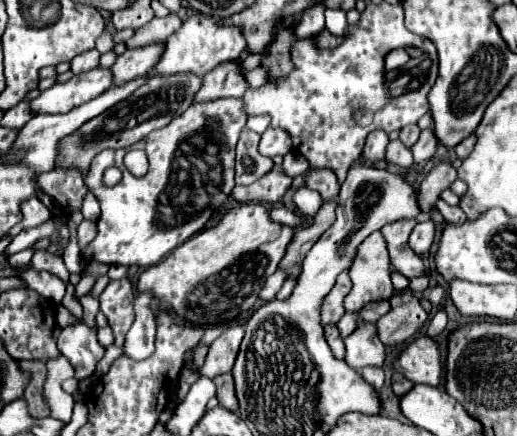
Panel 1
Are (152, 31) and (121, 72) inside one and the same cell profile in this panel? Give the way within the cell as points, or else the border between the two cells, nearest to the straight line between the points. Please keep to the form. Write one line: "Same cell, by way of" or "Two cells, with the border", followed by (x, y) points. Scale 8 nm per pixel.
Two cells, with the border (128, 49), (140, 48), (143, 46), (148, 46), (149, 44), (164, 43)

